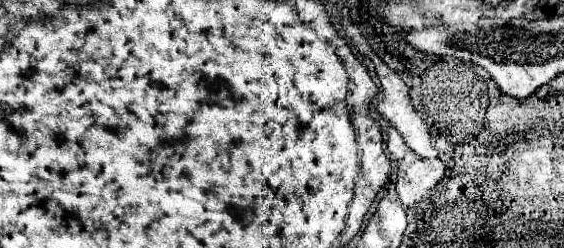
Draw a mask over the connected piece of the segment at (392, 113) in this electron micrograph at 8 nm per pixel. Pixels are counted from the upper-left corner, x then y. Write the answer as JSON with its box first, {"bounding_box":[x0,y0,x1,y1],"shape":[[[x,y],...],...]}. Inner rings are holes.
{"bounding_box":[367,49,437,157],"shape":[[[367,49],[367,57],[369,57],[369,53],[371,53],[371,61],[373,61],[373,65],[375,65],[375,73],[377,73],[377,77],[379,77],[379,83],[381,83],[381,91],[379,91],[379,95],[377,95],[377,111],[387,119],[387,121],[391,121],[393,125],[395,125],[395,129],[403,135],[403,139],[405,139],[405,143],[415,151],[415,153],[419,153],[421,157],[437,157],[437,151],[433,149],[433,145],[431,145],[431,137],[429,137],[429,129],[427,129],[427,125],[423,123],[423,119],[415,113],[415,109],[413,109],[413,105],[411,105],[411,101],[409,101],[409,95],[407,95],[407,85],[401,81],[401,77],[393,71],[393,69],[389,69],[373,51],[369,51]]]}

